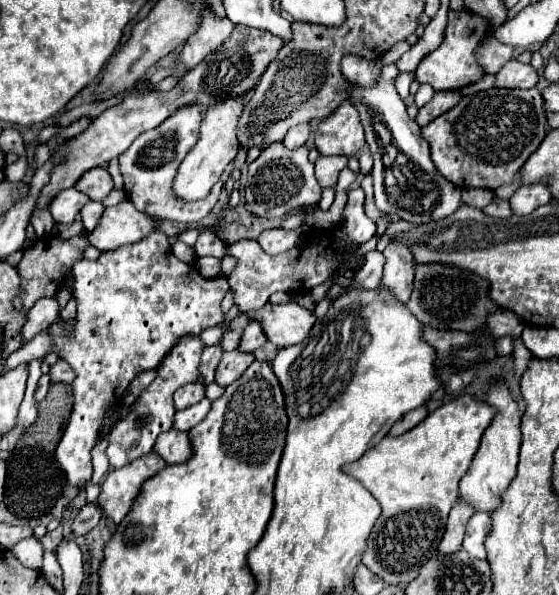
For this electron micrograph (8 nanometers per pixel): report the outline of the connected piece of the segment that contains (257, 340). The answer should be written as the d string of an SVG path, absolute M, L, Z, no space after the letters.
M255 319L255 321L251 321L251 323L247 325L247 329L245 329L243 337L241 337L239 349L253 353L257 347L263 347L265 341L267 341L267 337L265 337L265 333L263 333L263 327L261 327L261 323Z

